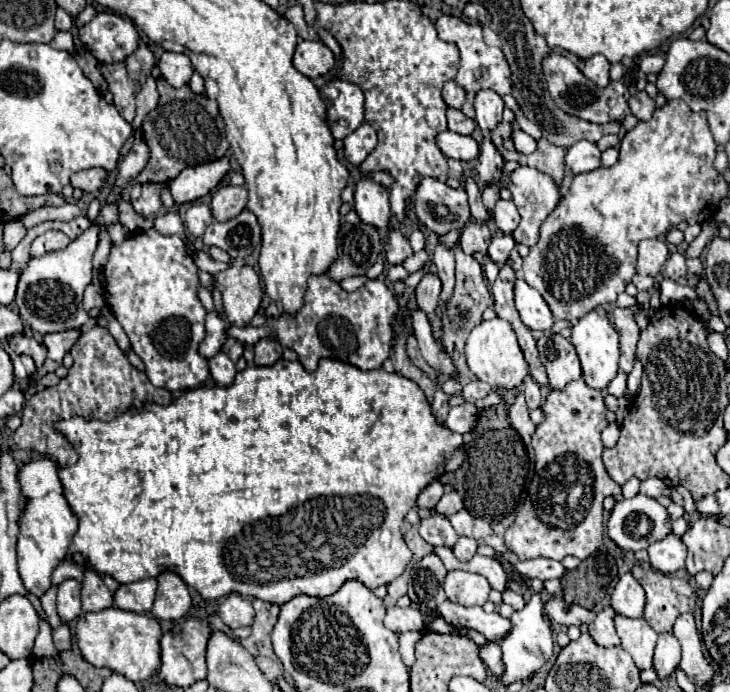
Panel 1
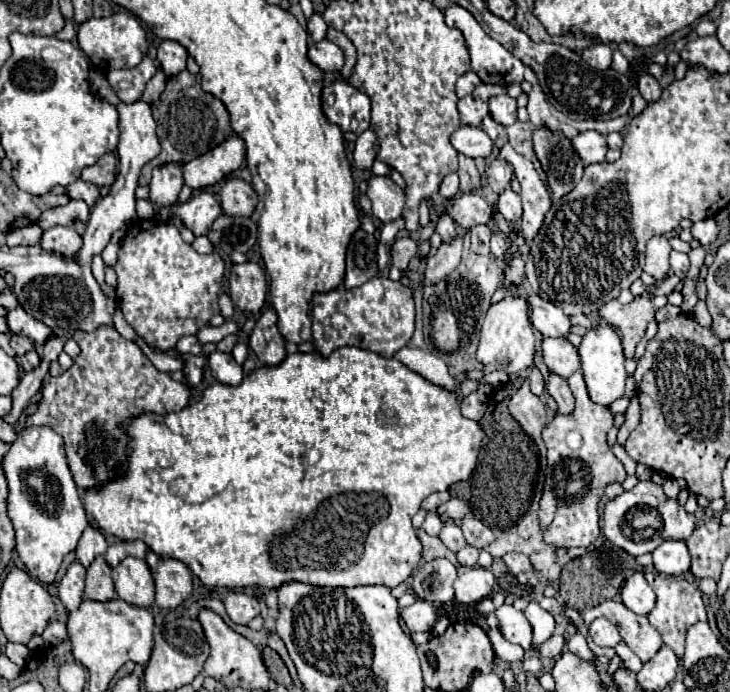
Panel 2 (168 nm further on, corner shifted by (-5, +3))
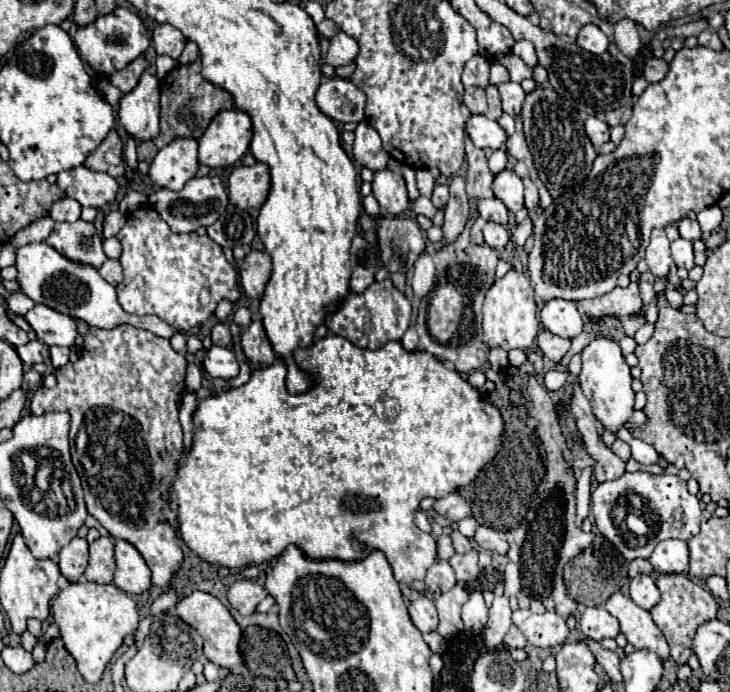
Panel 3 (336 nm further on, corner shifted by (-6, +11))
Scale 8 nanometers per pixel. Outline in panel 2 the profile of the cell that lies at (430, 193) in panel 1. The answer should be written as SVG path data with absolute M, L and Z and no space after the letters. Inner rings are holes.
M459 193L445 201L445 213L463 229L491 221L491 205L477 193Z

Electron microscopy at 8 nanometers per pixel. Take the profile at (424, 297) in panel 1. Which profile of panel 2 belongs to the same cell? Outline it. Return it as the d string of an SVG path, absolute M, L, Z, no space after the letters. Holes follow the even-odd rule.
M457 237L457 241L453 241L451 245L443 243L435 257L429 257L425 267L425 279L429 281L429 285L437 285L441 279L445 279L457 269L461 261L461 245L463 241L461 237Z

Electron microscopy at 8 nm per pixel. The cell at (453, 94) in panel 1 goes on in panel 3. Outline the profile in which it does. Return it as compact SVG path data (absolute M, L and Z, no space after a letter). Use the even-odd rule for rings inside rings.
M474 55L470 61L466 61L464 65L464 73L462 73L462 83L464 87L488 87L490 81L490 61L482 55Z

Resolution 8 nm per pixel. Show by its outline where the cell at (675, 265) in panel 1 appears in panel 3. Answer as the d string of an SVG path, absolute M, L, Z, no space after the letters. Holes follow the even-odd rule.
M676 239L672 241L672 257L678 267L686 267L688 271L694 267L694 251L692 243L686 239Z

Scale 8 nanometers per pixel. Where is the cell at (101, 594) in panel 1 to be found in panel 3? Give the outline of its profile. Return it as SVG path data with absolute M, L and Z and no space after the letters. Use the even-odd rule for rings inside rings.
M102 535L90 543L90 559L84 577L94 583L112 583L114 577L114 539Z

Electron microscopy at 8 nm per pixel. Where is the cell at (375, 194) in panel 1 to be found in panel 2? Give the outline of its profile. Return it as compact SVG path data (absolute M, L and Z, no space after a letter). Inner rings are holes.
M371 177L367 181L367 197L373 203L373 217L381 223L389 223L401 217L405 205L405 193L397 187L391 177Z

